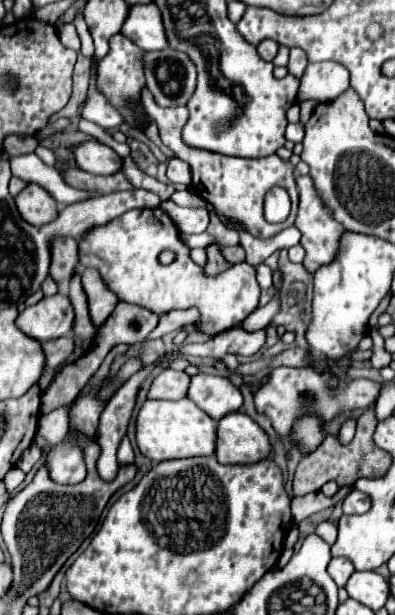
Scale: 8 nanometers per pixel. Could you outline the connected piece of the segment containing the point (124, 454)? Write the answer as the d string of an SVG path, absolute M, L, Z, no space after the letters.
M124 437L124 441L120 443L118 463L120 463L120 465L132 465L132 463L134 463L134 451L132 451L132 445L130 445L128 437Z

